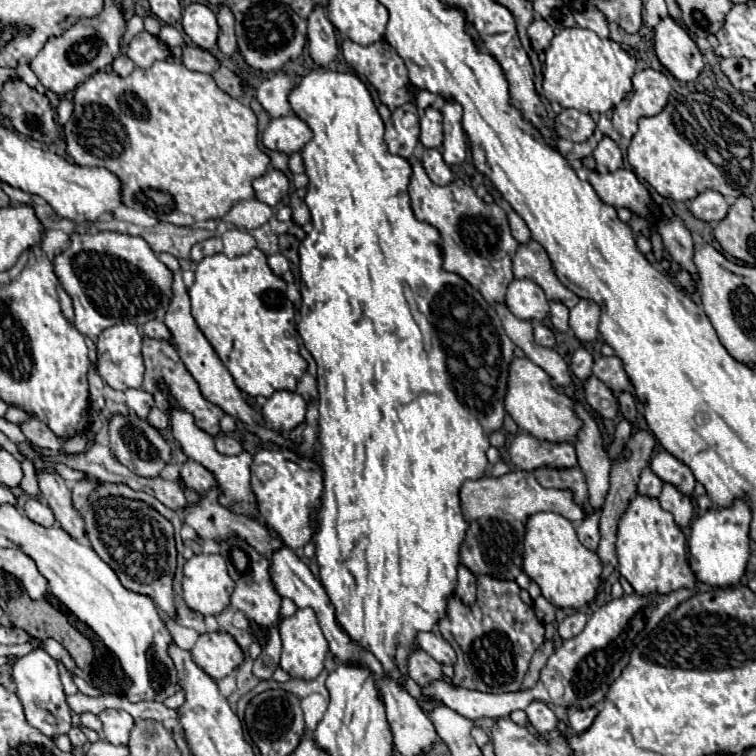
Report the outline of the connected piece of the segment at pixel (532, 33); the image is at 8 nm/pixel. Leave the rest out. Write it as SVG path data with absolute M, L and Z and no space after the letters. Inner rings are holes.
M536 19L528 27L527 35L533 49L544 51L546 45L548 45L548 41L553 39L554 32L552 27L544 19Z

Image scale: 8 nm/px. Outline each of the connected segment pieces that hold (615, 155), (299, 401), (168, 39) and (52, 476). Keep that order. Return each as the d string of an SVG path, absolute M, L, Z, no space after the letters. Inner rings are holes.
M604 137L598 143L598 147L594 149L594 159L598 163L598 173L612 173L612 171L620 169L624 163L620 147L610 137Z
M276 391L262 407L264 427L278 433L282 431L288 433L296 425L304 423L304 415L306 415L306 401L292 391Z
M163 24L158 38L168 47L183 47L185 45L182 34L168 24Z
M36 471L36 479L38 479L40 491L46 497L50 509L54 511L60 527L68 535L82 537L84 521L72 505L72 493L70 493L70 487L66 485L66 481L58 473L44 473L44 471Z

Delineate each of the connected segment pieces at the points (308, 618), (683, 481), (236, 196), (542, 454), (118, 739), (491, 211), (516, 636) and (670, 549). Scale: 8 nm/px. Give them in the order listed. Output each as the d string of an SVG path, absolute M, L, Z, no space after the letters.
M298 609L292 617L280 623L280 637L282 637L282 659L280 667L294 679L314 679L324 669L324 659L328 653L328 641L324 639L320 625L316 621L316 613L312 609Z
M668 451L656 453L650 461L650 469L662 481L676 485L684 495L692 495L694 485L696 485L692 471L680 459L674 459L674 455L670 455Z
M164 59L164 61L156 61L152 67L148 69L134 69L128 77L118 77L114 73L106 73L106 71L98 71L94 73L88 81L84 81L74 93L74 113L70 117L70 121L64 125L64 135L66 135L66 145L68 145L68 155L78 163L78 165L90 165L90 167L104 167L108 171L112 171L120 181L122 181L122 201L126 207L132 209L140 209L146 211L148 215L164 221L164 223L172 223L172 225L194 225L198 221L208 221L208 219L222 219L234 203L244 201L244 199L254 199L254 189L252 189L252 181L262 177L268 167L270 167L270 157L260 151L258 147L258 119L254 115L254 111L240 103L238 99L232 99L230 95L226 95L222 89L218 89L218 85L214 83L214 79L210 79L210 75L198 73L198 71L190 71L186 69L182 63L172 61L172 59Z
M518 433L508 447L510 461L516 469L534 471L536 467L568 469L576 465L576 449L572 443L548 443L528 433Z
M106 709L98 717L104 723L104 739L108 739L112 745L128 745L130 731L134 727L130 713L122 709Z
M420 161L412 163L412 177L408 183L408 195L412 211L418 221L426 221L436 227L444 241L444 269L464 277L474 289L478 289L488 303L504 301L512 275L512 257L518 249L518 241L510 233L508 215L496 203L484 203L476 191L462 179L446 187L430 183Z
M480 575L474 607L464 605L458 597L450 599L448 613L444 619L438 621L438 629L440 629L442 637L456 651L458 661L454 665L454 679L452 681L458 687L470 687L474 691L488 691L488 693L510 693L510 691L520 689L534 651L544 643L544 625L536 619L532 605L526 605L520 599L518 591L520 591L520 587L516 585L516 581L498 581L488 575Z
M636 495L618 525L616 551L622 577L634 587L636 595L668 595L682 587L696 589L696 577L686 559L686 537L674 523L674 517L664 511L658 499Z

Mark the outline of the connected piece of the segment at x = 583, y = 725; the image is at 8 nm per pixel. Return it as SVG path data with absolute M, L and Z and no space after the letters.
M592 707L592 709L588 709L588 711L580 711L580 709L568 709L568 721L570 721L570 727L574 729L574 733L582 733L582 731L586 731L588 727L590 727L590 723L596 719L596 715L598 715L598 707Z

